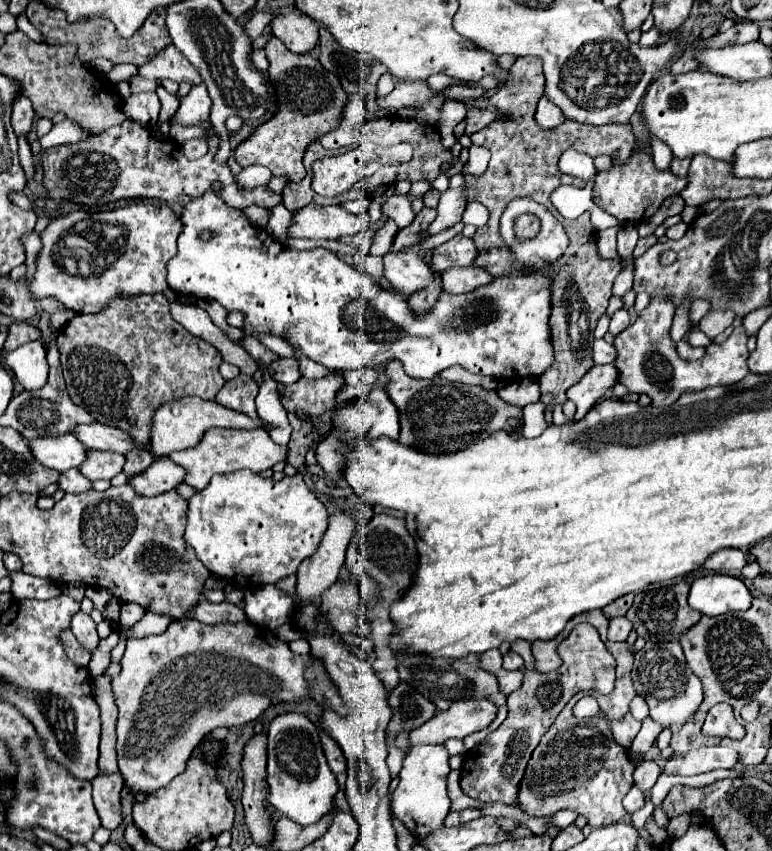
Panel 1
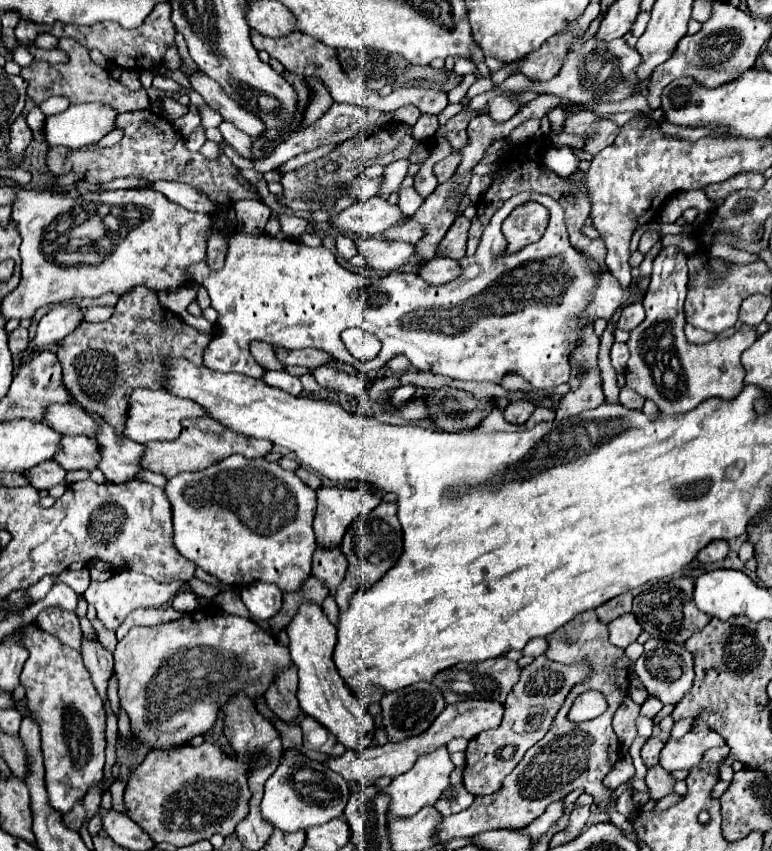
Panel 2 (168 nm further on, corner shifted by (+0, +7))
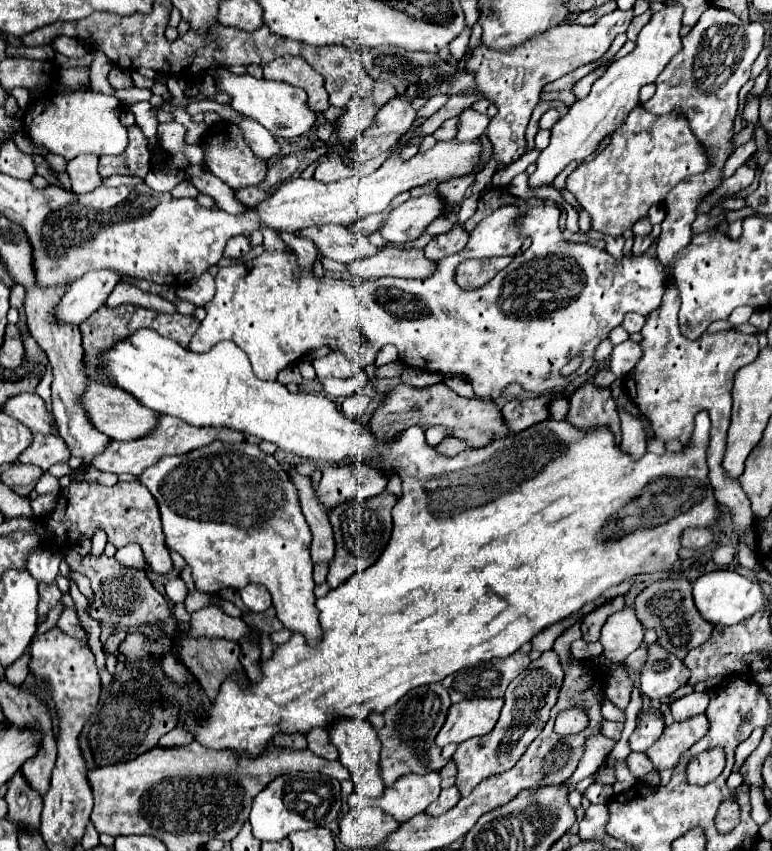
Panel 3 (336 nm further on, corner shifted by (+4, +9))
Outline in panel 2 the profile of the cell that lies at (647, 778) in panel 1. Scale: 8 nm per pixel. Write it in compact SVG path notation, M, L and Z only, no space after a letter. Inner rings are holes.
M652 736L644 746L642 746L642 760L644 764L650 768L654 764L658 764L658 756L660 756L660 750L662 750L664 742L658 738L658 736Z

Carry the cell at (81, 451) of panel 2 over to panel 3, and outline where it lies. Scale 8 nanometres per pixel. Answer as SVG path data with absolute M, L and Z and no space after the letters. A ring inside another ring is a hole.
M34 434L34 438L36 438L36 442L32 442L30 450L24 450L24 454L20 454L20 462L36 464L42 470L48 470L54 464L70 460L72 454L60 436Z

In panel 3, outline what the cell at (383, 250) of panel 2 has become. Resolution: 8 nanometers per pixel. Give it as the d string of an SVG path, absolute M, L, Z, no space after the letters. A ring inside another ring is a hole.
M340 224L304 228L300 230L300 236L312 238L326 258L338 262L354 262L356 258L366 258L380 252L380 248L372 246L368 238L358 236Z

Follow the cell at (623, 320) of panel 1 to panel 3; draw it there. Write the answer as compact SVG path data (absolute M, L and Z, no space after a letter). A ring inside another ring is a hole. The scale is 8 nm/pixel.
M628 312L622 320L622 326L632 334L632 332L640 332L640 328L644 326L644 316L642 314L636 314L636 312Z

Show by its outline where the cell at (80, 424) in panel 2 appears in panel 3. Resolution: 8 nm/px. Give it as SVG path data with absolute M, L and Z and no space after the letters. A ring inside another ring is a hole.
M26 392L26 394L18 394L16 398L10 398L8 406L4 406L4 412L24 422L32 432L52 434L52 428L56 428L56 420L52 412L46 408L46 402L38 394Z

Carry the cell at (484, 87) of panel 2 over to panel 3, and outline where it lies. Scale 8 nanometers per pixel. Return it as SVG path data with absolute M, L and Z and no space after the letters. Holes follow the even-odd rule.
M614 10L602 16L592 26L560 24L532 38L532 42L524 42L524 46L510 50L508 54L498 54L494 50L488 50L488 46L484 44L480 44L472 52L472 58L466 62L466 70L474 74L476 90L484 94L498 108L498 114L490 118L488 124L488 138L494 144L494 156L498 164L510 164L524 154L526 150L524 130L528 126L532 110L538 104L538 94L542 86L562 78L564 74L576 70L578 66L602 58L610 48L614 36L626 32L632 18L634 18L632 10Z

